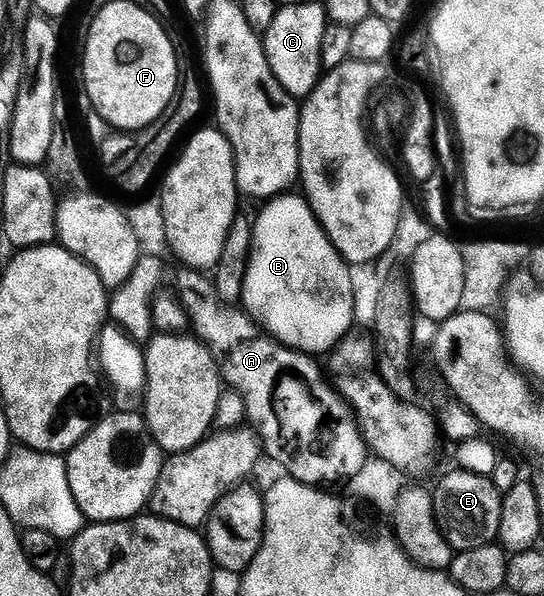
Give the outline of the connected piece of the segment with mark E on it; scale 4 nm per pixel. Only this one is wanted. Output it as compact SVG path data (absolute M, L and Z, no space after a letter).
M463 471L448 473L432 493L436 522L442 535L453 550L463 551L474 547L486 547L499 538L504 498L491 477Z

